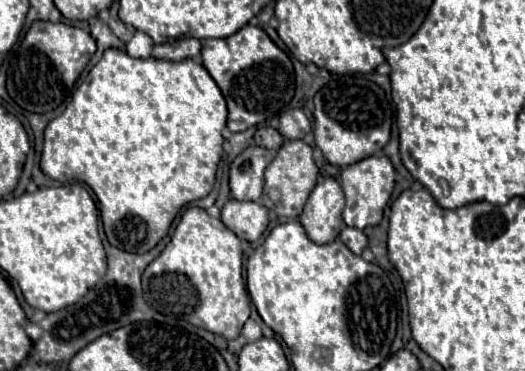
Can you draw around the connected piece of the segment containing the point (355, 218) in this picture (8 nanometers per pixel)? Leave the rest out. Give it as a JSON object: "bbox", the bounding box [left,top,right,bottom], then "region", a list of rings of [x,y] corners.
{"bbox":[341,155,395,229],"region":[[[373,155],[373,157],[361,159],[361,161],[345,167],[341,171],[341,187],[343,187],[345,199],[347,199],[347,207],[343,211],[343,221],[355,229],[365,229],[367,225],[377,225],[383,219],[383,209],[391,197],[393,185],[395,185],[395,169],[385,155],[381,155],[381,157]]]}

